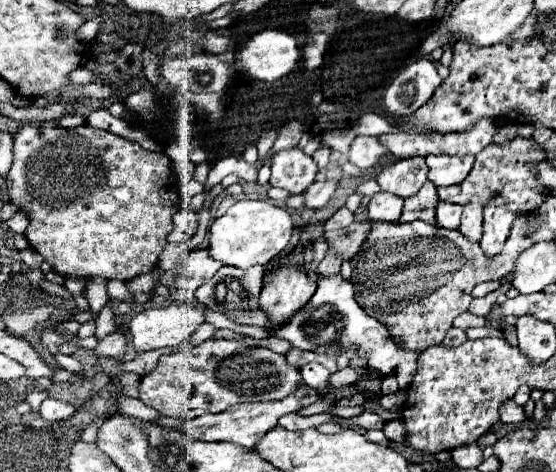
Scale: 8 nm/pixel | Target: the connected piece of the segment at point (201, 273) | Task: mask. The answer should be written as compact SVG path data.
M194 248L186 256L186 262L184 262L180 274L176 276L176 288L194 292L206 278L212 278L220 266L222 264L210 256L208 248Z

